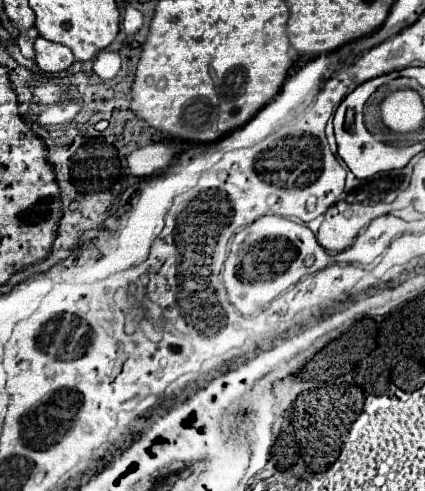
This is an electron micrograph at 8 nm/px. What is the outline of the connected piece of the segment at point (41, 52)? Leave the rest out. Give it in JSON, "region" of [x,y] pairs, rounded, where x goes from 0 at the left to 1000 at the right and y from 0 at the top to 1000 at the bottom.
{"region":[[[92,75],[82,84],[82,124],[96,145],[134,149],[134,145],[153,145],[158,136],[167,136],[176,116],[153,92],[120,88],[120,84]]]}

